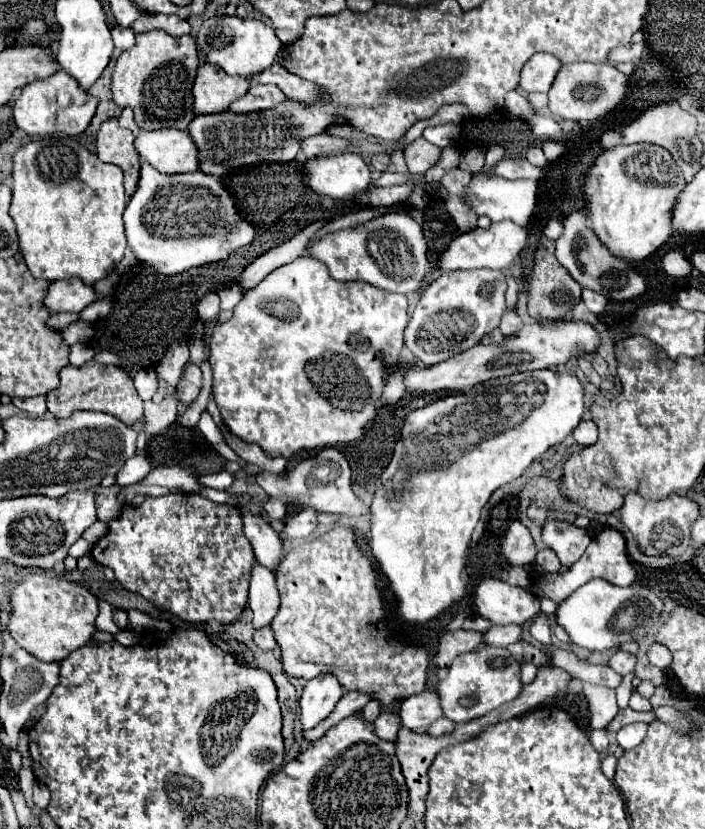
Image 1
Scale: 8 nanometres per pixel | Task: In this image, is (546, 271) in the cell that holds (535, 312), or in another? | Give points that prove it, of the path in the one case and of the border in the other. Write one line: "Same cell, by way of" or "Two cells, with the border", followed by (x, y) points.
Same cell, by way of (540, 285), (542, 274)

